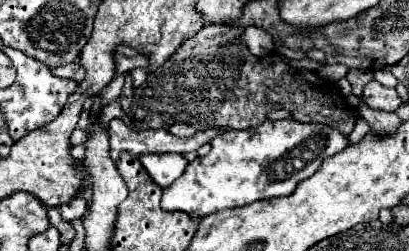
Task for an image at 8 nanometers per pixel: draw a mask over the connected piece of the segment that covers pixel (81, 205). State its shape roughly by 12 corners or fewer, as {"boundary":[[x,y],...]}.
{"boundary":[[74,197],[60,207],[64,221],[82,219],[88,203]]}

